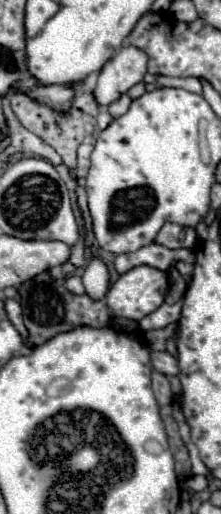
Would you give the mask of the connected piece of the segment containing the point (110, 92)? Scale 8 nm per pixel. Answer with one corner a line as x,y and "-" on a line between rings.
128,45
118,51
116,57
112,57
104,69
100,71
98,83
92,91
96,97
96,103
100,107
108,107
110,103
118,101
128,89
136,83
140,83
146,75
146,53

